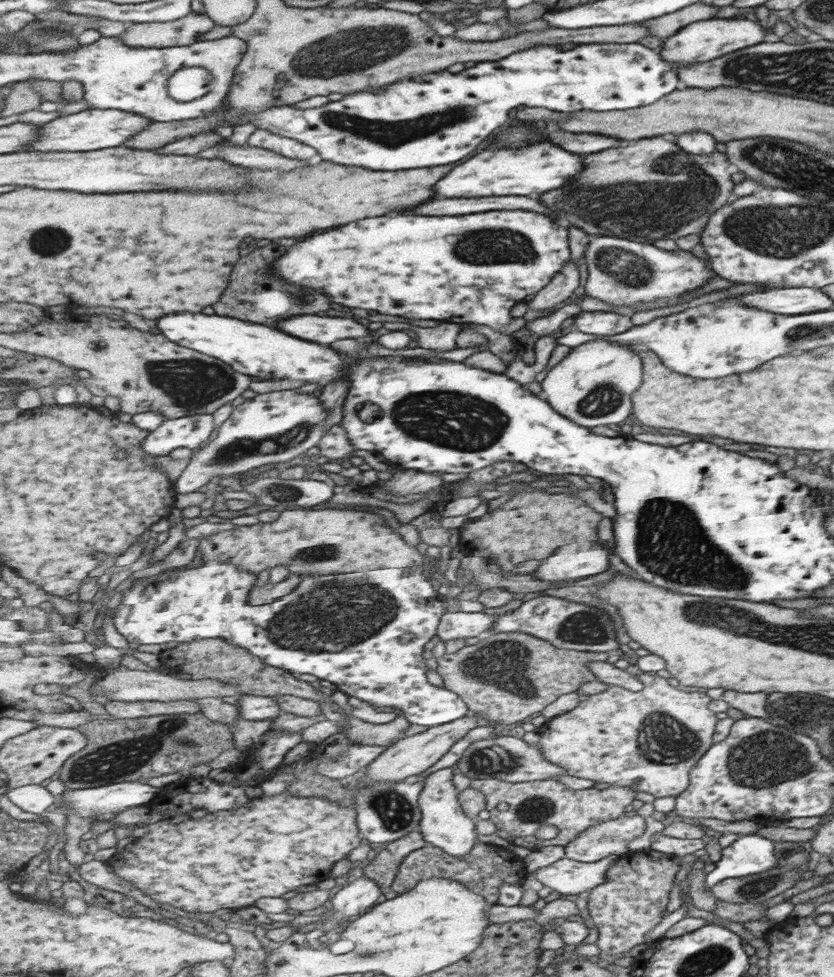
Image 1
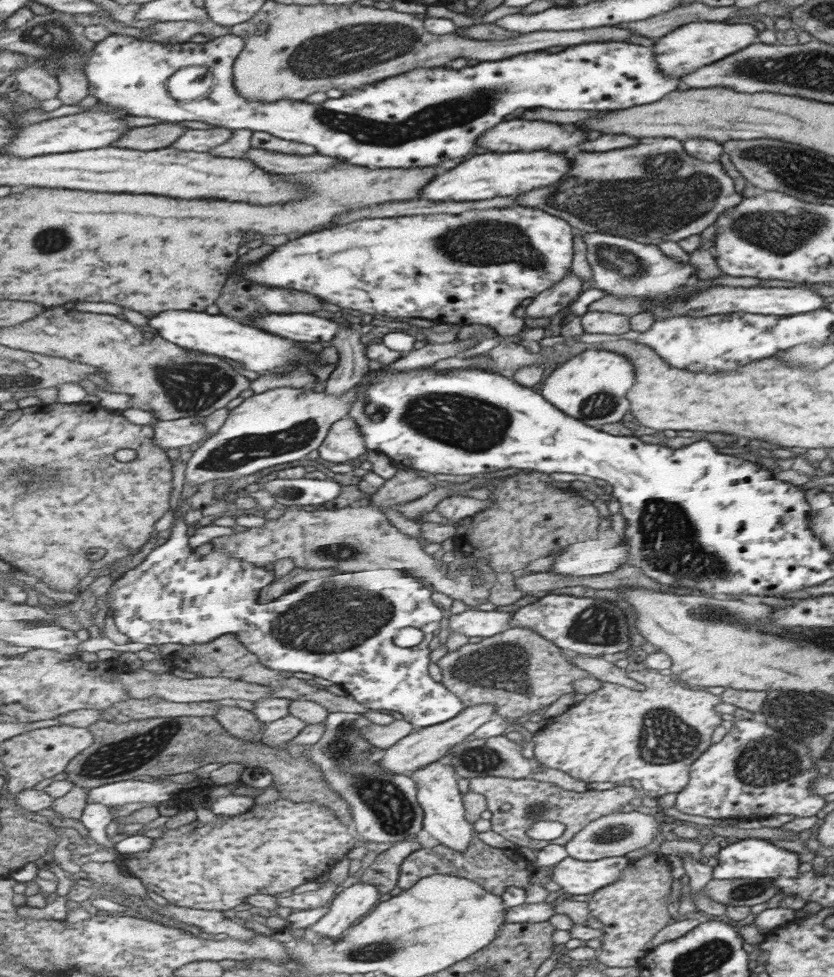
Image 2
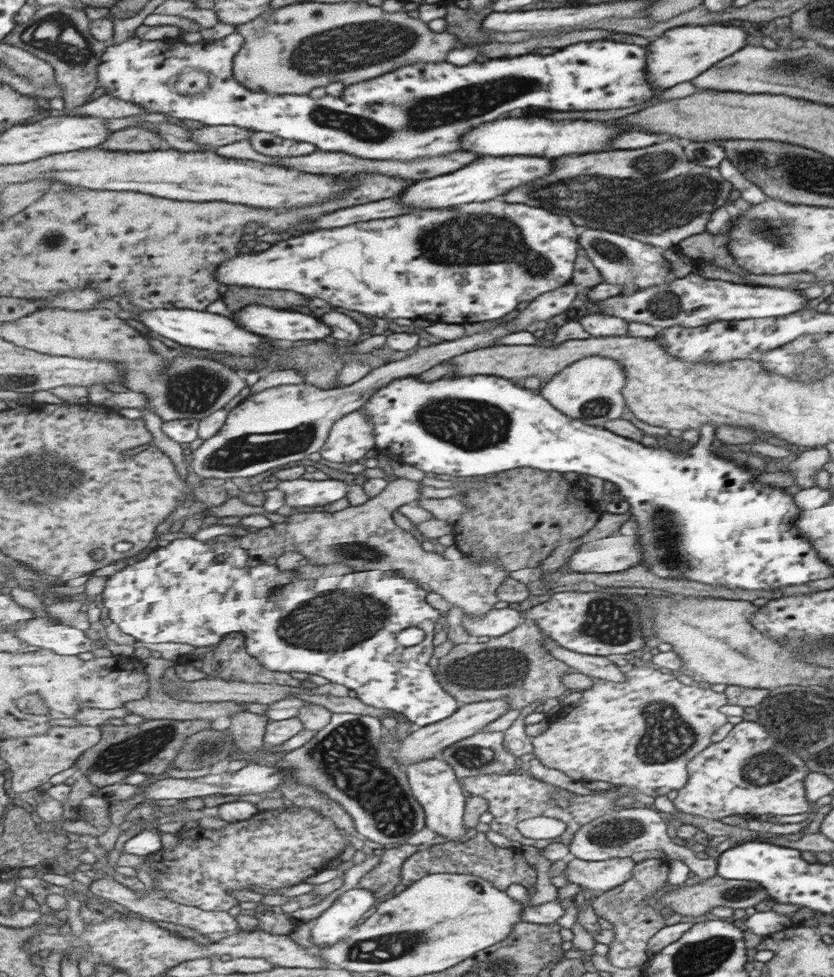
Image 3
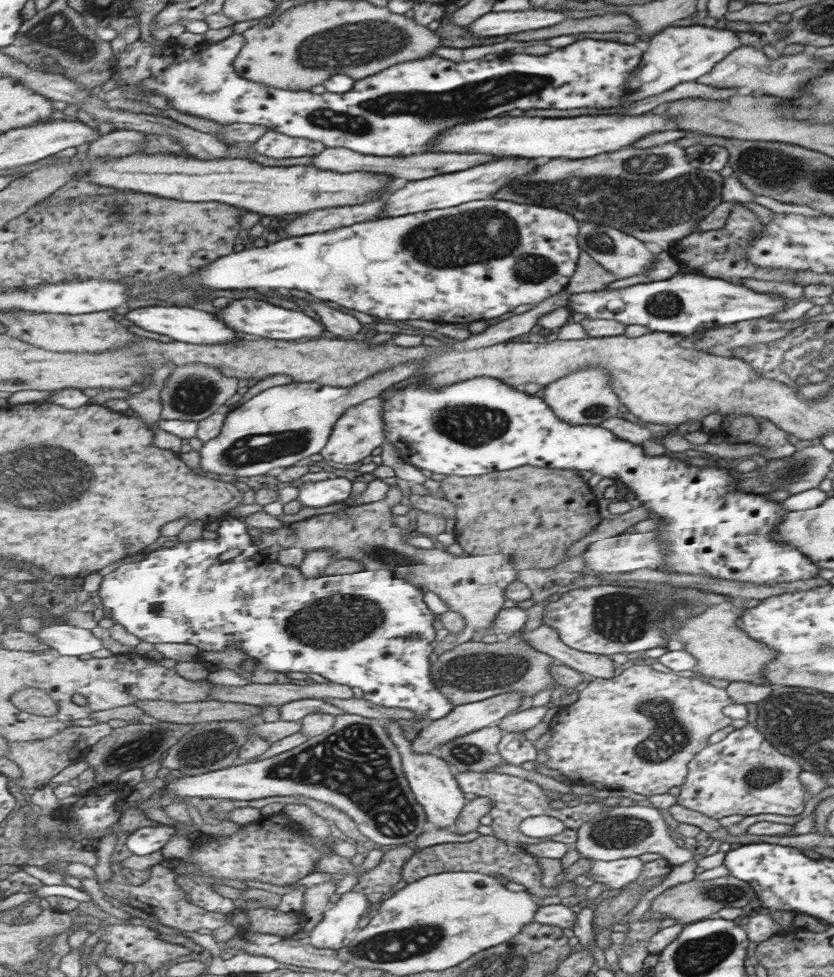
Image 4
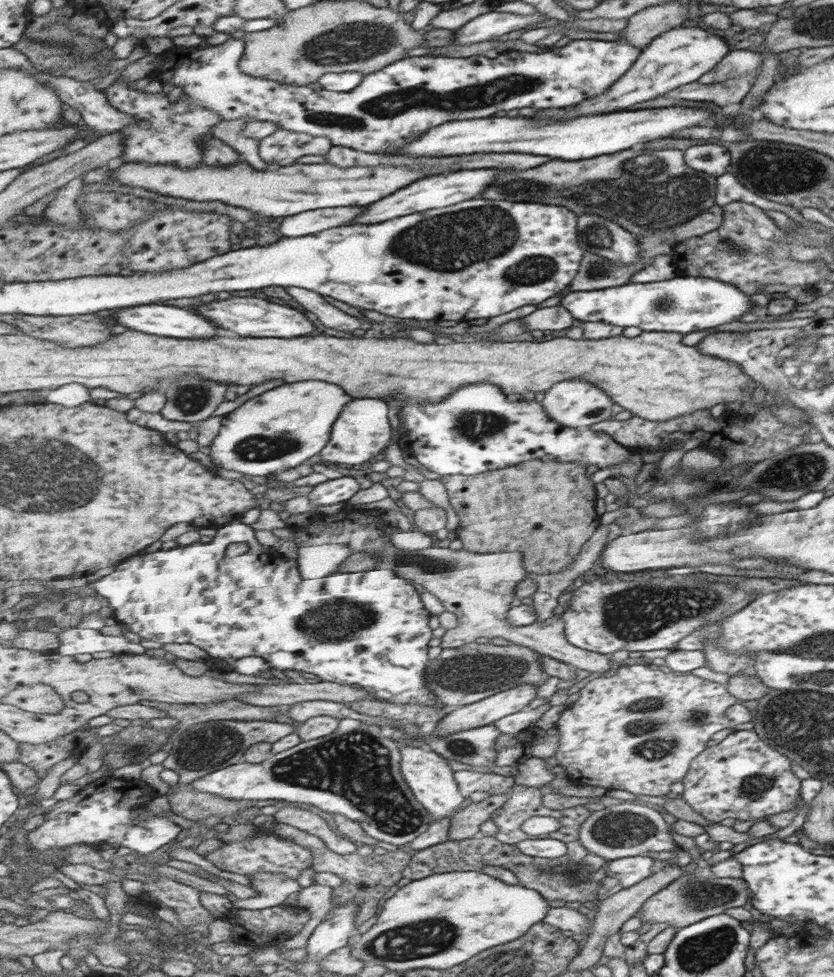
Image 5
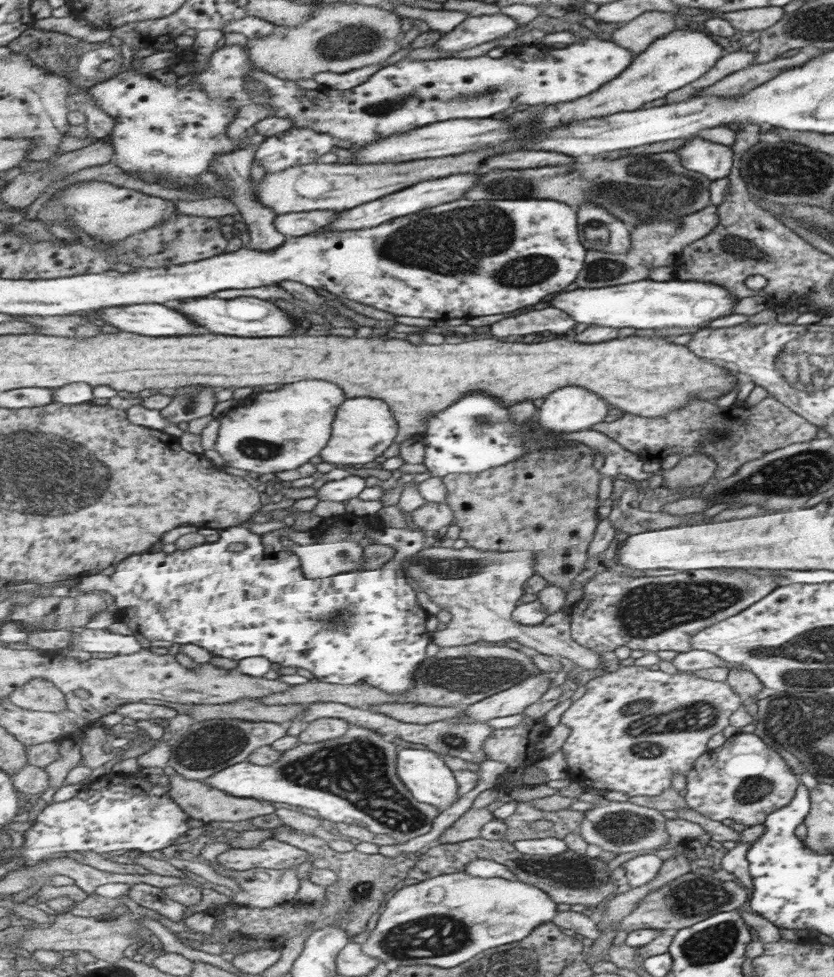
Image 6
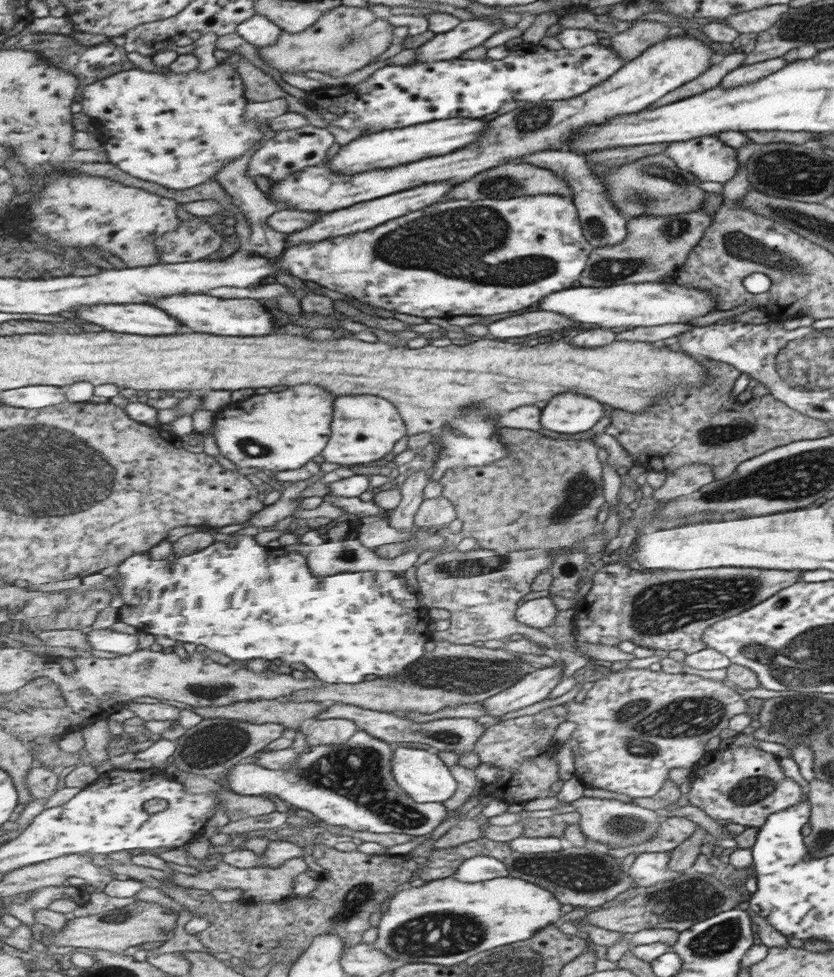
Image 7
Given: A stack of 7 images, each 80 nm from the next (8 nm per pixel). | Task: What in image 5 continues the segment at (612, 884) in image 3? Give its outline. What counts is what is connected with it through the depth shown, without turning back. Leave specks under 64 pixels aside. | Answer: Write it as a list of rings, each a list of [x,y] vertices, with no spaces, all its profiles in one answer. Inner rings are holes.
[[[645,855],[615,859],[609,861],[606,876],[618,879],[617,888],[627,888],[651,875],[654,861]]]

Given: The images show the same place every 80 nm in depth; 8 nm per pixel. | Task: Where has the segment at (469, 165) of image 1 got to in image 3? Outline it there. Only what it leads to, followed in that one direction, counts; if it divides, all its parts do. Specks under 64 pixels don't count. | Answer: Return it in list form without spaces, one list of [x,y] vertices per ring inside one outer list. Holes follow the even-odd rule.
[[[483,156],[473,166],[465,166],[453,174],[443,174],[439,178],[429,178],[429,180],[419,180],[417,184],[411,186],[411,190],[405,190],[403,196],[399,196],[399,202],[407,206],[417,206],[417,208],[449,208],[449,206],[459,206],[459,204],[469,204],[469,202],[483,202],[491,200],[499,194],[505,194],[509,188],[515,188],[519,184],[531,182],[535,178],[541,178],[549,172],[551,164],[547,158],[535,158],[535,156],[513,156],[513,158],[489,158]]]

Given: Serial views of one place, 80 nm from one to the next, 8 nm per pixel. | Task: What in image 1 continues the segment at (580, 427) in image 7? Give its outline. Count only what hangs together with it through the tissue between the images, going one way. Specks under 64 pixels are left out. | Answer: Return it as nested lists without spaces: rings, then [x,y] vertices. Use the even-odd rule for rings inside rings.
[[[602,339],[570,348],[568,354],[555,364],[540,382],[541,393],[553,410],[561,410],[565,418],[581,422],[581,426],[607,426],[617,424],[631,414],[629,394],[639,388],[641,362],[629,350],[629,345],[617,346]]]

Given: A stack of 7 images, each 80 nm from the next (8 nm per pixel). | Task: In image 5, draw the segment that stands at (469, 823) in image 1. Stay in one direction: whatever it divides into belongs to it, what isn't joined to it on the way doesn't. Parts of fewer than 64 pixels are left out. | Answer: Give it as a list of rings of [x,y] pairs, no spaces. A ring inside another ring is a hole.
[[[403,746],[400,750],[402,755],[401,772],[409,783],[413,794],[416,795],[416,800],[425,805],[425,808],[434,816],[433,820],[441,818],[451,820],[452,817],[448,816],[457,814],[455,810],[463,804],[465,795],[460,791],[455,772],[451,770],[448,760],[426,747]]]

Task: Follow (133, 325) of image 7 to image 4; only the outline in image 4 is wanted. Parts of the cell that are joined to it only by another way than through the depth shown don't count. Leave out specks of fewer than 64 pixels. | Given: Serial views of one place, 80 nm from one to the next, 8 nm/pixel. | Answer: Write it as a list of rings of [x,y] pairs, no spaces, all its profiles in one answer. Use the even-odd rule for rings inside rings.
[[[146,306],[131,309],[125,317],[133,322],[135,326],[145,328],[149,332],[157,334],[165,334],[171,336],[173,340],[183,340],[183,342],[193,342],[195,344],[225,344],[225,342],[233,342],[239,340],[237,332],[233,328],[227,328],[227,324],[223,324],[219,318],[215,318],[209,312],[197,310],[197,308],[179,308],[179,306]]]

